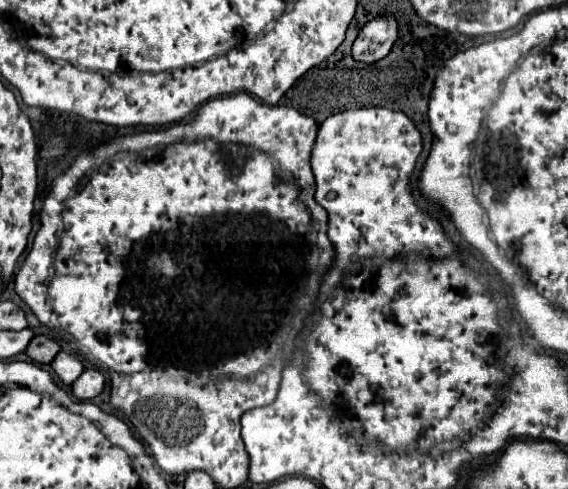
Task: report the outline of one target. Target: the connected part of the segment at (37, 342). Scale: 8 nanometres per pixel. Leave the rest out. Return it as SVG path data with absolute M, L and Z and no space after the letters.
M35 336L29 344L27 354L39 364L51 364L59 350L61 350L61 344L51 340L49 336Z

